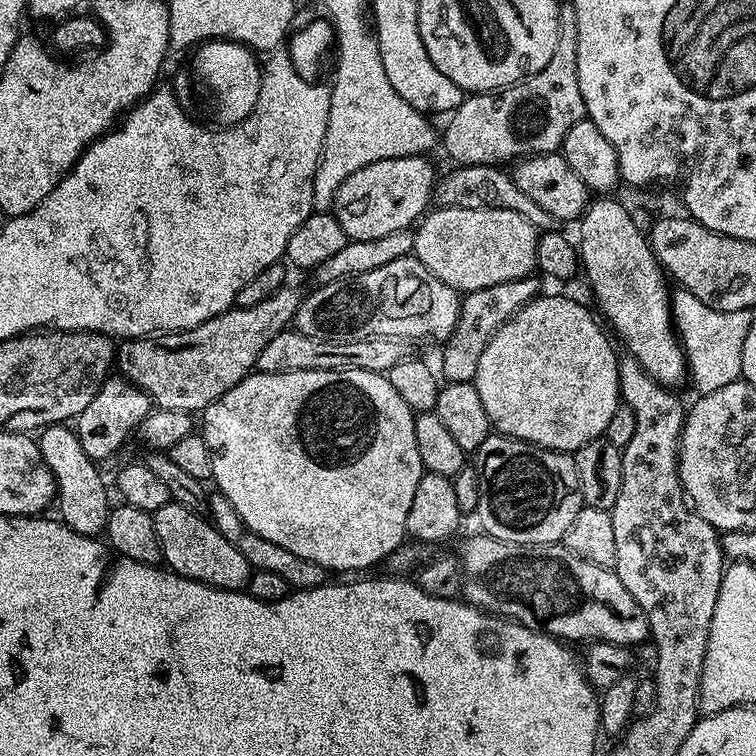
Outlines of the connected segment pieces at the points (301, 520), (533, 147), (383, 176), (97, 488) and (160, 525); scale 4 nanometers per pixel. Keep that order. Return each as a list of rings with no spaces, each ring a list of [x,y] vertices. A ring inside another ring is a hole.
[[[302,370],[290,374],[253,371],[245,380],[226,390],[222,398],[205,408],[202,419],[202,435],[206,446],[210,446],[214,462],[212,480],[215,487],[228,499],[230,506],[238,514],[240,523],[254,534],[270,542],[278,542],[278,546],[298,554],[298,558],[310,558],[310,562],[318,562],[318,566],[328,569],[332,574],[363,573],[360,572],[363,568],[372,568],[379,560],[387,561],[401,547],[400,543],[406,540],[406,518],[414,502],[414,490],[418,490],[418,480],[424,477],[425,471],[418,454],[418,438],[414,430],[416,416],[412,408],[402,402],[398,390],[390,386],[385,373],[370,370]]]
[[[571,2],[560,5],[560,37],[558,50],[554,50],[554,58],[546,62],[546,66],[533,76],[527,76],[518,84],[502,88],[494,92],[478,92],[469,95],[451,113],[448,129],[442,132],[442,148],[457,161],[457,165],[503,165],[503,160],[515,161],[541,152],[556,152],[560,143],[570,134],[570,126],[574,122],[585,119],[586,113],[582,102],[582,90],[578,90],[578,22],[576,11]]]
[[[427,155],[407,156],[406,158],[386,158],[382,162],[374,162],[352,175],[343,186],[336,191],[334,215],[336,221],[346,230],[349,240],[369,240],[382,238],[386,234],[394,234],[394,230],[411,229],[429,211],[428,203],[434,200],[438,188],[436,168],[428,161]]]
[[[67,423],[50,424],[39,433],[40,453],[56,483],[56,496],[60,500],[59,519],[83,536],[99,537],[108,527],[108,488],[100,477],[97,463],[89,459],[78,442],[75,427]]]
[[[170,502],[152,513],[154,534],[158,534],[163,563],[180,576],[208,584],[211,588],[241,591],[247,585],[250,565],[246,558],[242,558],[236,545],[222,538],[222,534],[212,525],[211,519],[199,515],[201,513],[197,509],[175,502]]]

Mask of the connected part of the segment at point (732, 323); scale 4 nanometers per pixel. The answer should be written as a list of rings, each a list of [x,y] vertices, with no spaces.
[[[677,287],[671,293],[670,303],[672,306],[672,322],[677,336],[680,337],[680,347],[684,349],[684,363],[688,365],[690,384],[692,380],[693,386],[698,390],[697,393],[703,394],[722,390],[722,386],[737,383],[741,379],[742,346],[746,343],[746,334],[750,330],[750,322],[754,318],[753,309],[730,310],[729,312],[714,310],[710,306],[706,306],[706,302],[694,298],[694,294],[690,294],[690,290],[681,287]]]

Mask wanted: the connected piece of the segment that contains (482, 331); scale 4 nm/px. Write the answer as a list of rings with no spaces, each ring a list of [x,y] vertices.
[[[531,275],[518,278],[514,282],[498,282],[498,286],[486,286],[482,290],[474,290],[463,297],[460,306],[460,320],[456,323],[456,335],[443,349],[445,352],[442,376],[447,383],[475,381],[478,358],[482,358],[482,350],[486,350],[492,335],[511,316],[516,312],[521,312],[527,304],[541,295],[542,288],[536,279],[535,275]]]

